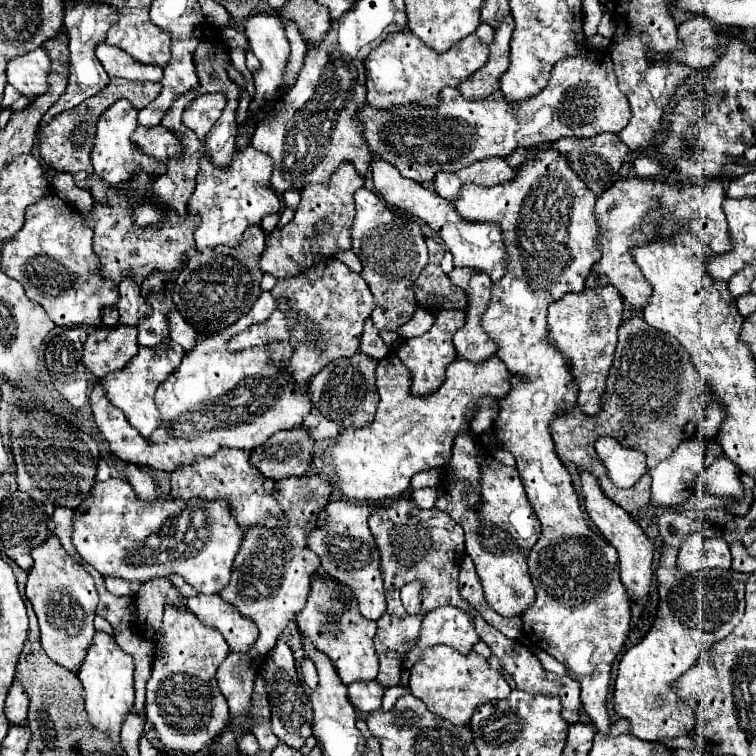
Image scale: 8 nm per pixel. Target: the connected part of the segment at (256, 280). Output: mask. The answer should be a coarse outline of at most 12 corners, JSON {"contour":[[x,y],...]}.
{"contour":[[260,226],[196,251],[174,305],[196,333],[246,315],[264,277]]}

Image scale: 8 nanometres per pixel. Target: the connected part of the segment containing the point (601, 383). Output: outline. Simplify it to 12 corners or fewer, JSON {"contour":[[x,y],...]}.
{"contour":[[614,287],[548,307],[550,339],[574,363],[578,405],[602,409],[622,321]]}

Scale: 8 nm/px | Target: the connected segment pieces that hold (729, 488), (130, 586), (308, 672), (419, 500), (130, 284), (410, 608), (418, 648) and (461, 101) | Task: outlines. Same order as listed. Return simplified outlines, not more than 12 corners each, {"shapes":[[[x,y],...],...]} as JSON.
{"shapes":[[[726,457],[704,471],[704,491],[742,497],[740,471]],[[106,577],[106,589],[114,595],[134,595],[140,583]],[[306,657],[300,669],[306,685],[318,687],[314,661]],[[418,489],[412,501],[420,509],[432,509],[436,489]],[[122,277],[118,325],[136,325],[146,313],[140,287]],[[420,583],[402,587],[402,605],[408,615],[418,615]],[[452,605],[422,617],[402,669],[430,647],[470,653],[480,637],[472,615]],[[610,53],[502,91],[356,113],[368,149],[422,185],[518,145],[620,133]]]}

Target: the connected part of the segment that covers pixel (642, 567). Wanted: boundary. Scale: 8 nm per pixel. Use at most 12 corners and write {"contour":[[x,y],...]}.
{"contour":[[582,473],[590,519],[618,551],[620,581],[646,603],[654,551],[640,525]]}

